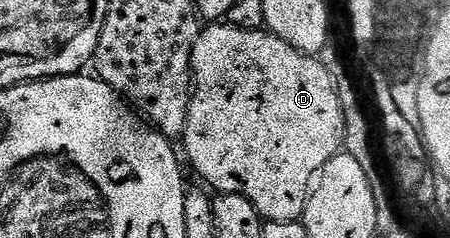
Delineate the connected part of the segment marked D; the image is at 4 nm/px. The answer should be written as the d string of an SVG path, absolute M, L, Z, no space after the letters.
M209 24L202 29L199 40L195 40L195 48L193 49L193 69L191 71L191 86L192 94L189 99L189 111L187 112L187 124L185 125L185 132L183 135L183 143L185 142L185 154L184 157L187 159L189 157L189 162L193 165L193 170L206 182L204 185L206 187L214 186L214 191L217 194L238 194L243 196L247 200L251 200L251 204L255 207L261 214L262 219L271 222L295 222L298 221L305 213L305 201L309 199L309 191L314 185L315 179L318 174L321 173L321 169L327 164L327 160L331 160L336 156L336 154L342 153L345 144L345 117L343 116L343 108L341 107L341 101L337 95L337 85L334 82L333 77L328 74L327 68L320 63L317 56L311 54L304 54L299 52L295 48L291 48L291 44L287 44L283 40L279 40L275 35L270 34L268 30L244 30L243 28L235 28L228 24Z

